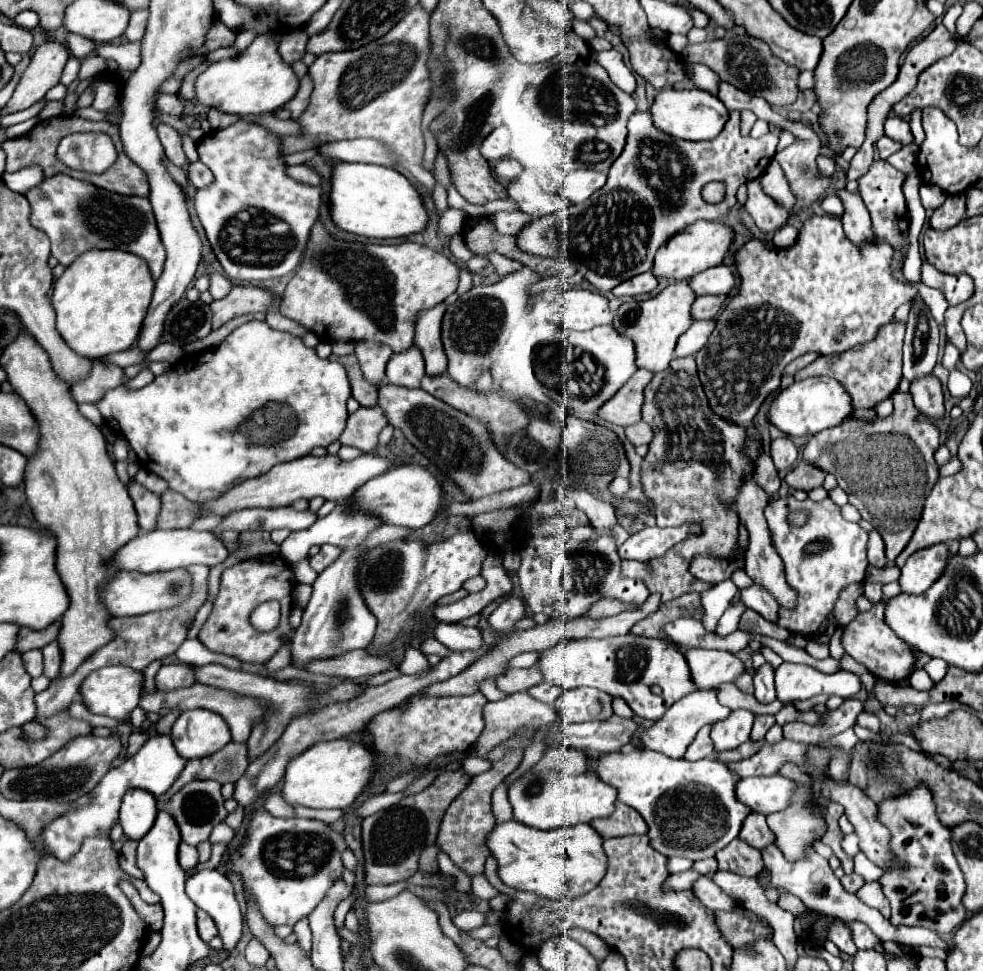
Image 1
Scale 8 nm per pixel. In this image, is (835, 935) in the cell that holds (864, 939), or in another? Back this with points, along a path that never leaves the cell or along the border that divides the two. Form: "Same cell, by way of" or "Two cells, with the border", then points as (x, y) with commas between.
Two cells, with the border (840, 921), (841, 925), (850, 930), (852, 938), (859, 949)

